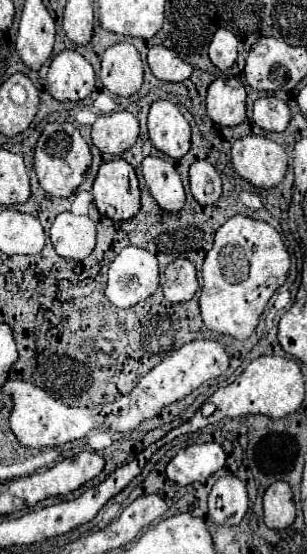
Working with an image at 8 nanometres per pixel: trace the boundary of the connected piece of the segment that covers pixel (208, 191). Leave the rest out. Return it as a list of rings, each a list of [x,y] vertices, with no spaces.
[[[199,160],[191,166],[189,188],[191,188],[193,198],[201,206],[215,204],[221,198],[221,178],[219,178],[217,170],[205,160]]]

